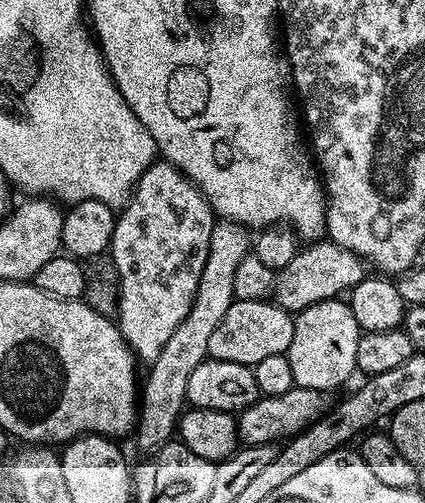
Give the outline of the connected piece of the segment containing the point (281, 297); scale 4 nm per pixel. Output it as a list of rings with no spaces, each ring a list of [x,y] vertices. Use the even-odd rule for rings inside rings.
[[[325,238],[302,247],[285,266],[275,272],[271,300],[283,310],[296,314],[315,302],[344,297],[356,284],[365,279],[365,261],[351,250]]]

